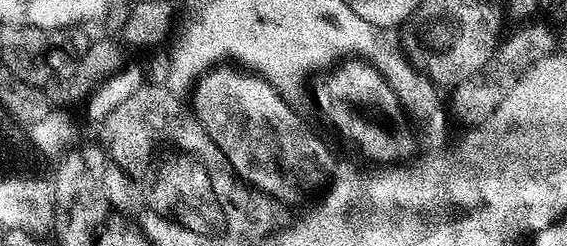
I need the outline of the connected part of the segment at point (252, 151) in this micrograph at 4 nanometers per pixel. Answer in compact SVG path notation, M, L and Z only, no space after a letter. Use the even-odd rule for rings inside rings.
M214 65L198 76L193 91L192 110L198 119L198 126L210 134L212 141L216 141L220 153L228 157L239 179L255 191L260 191L279 203L293 205L308 198L313 191L320 190L326 182L325 187L331 182L334 159L330 156L325 141L282 100L283 92L261 75L238 65Z

